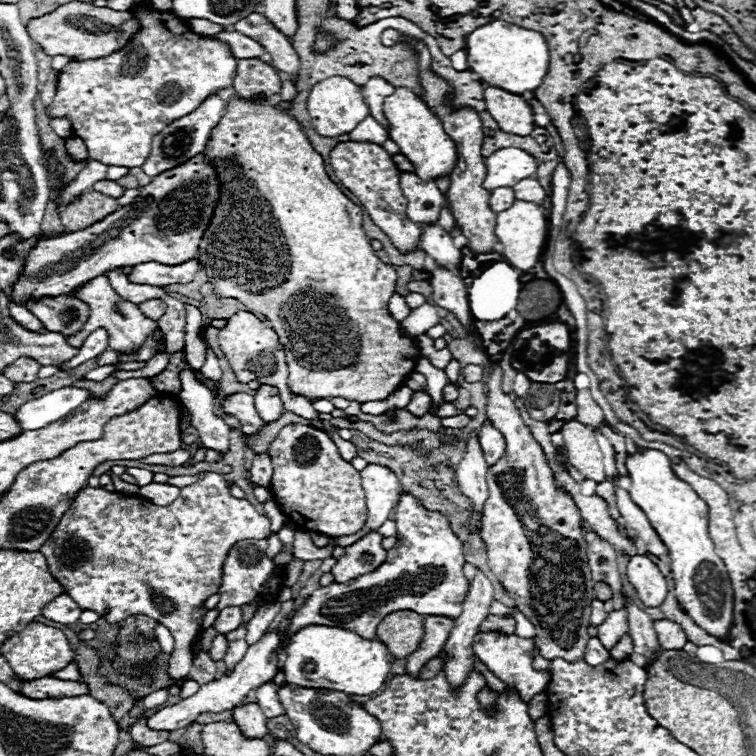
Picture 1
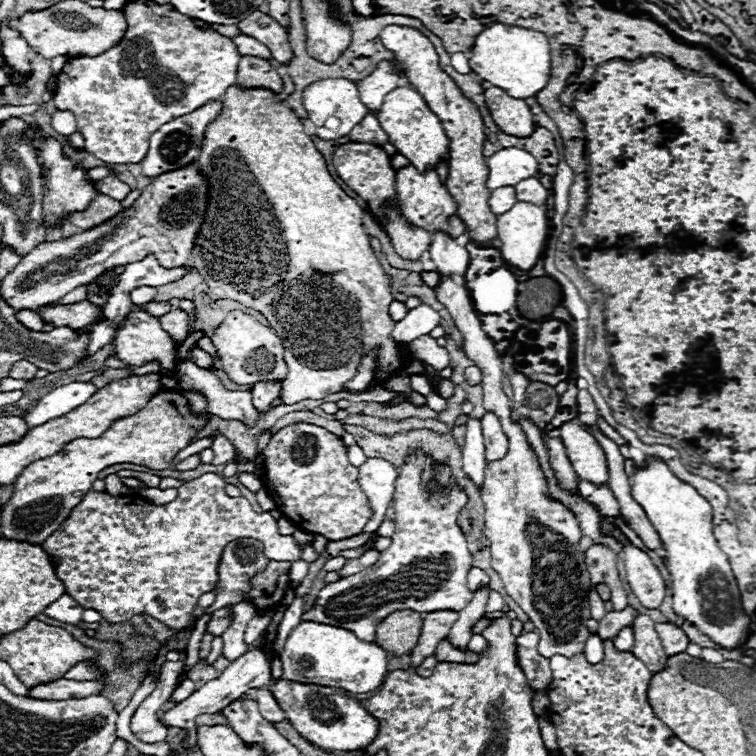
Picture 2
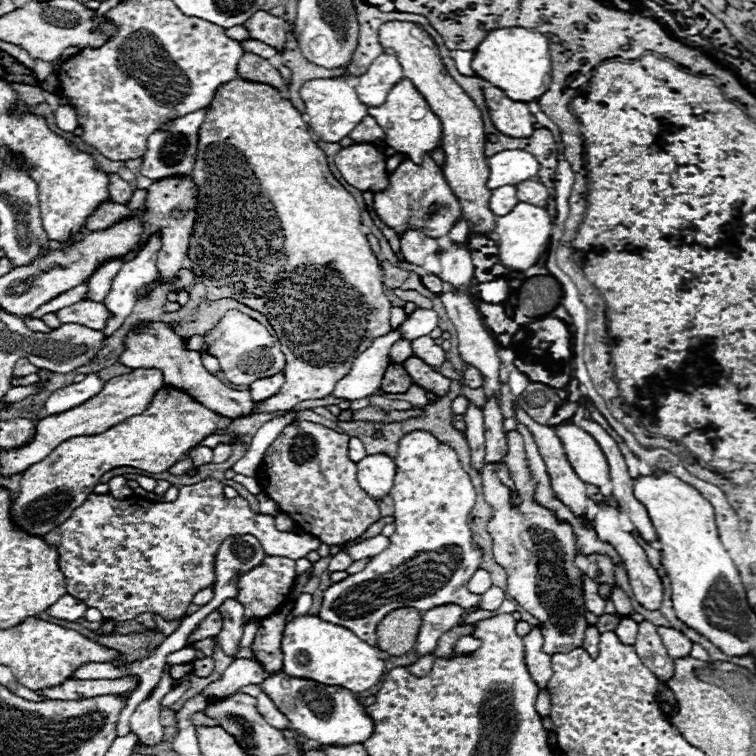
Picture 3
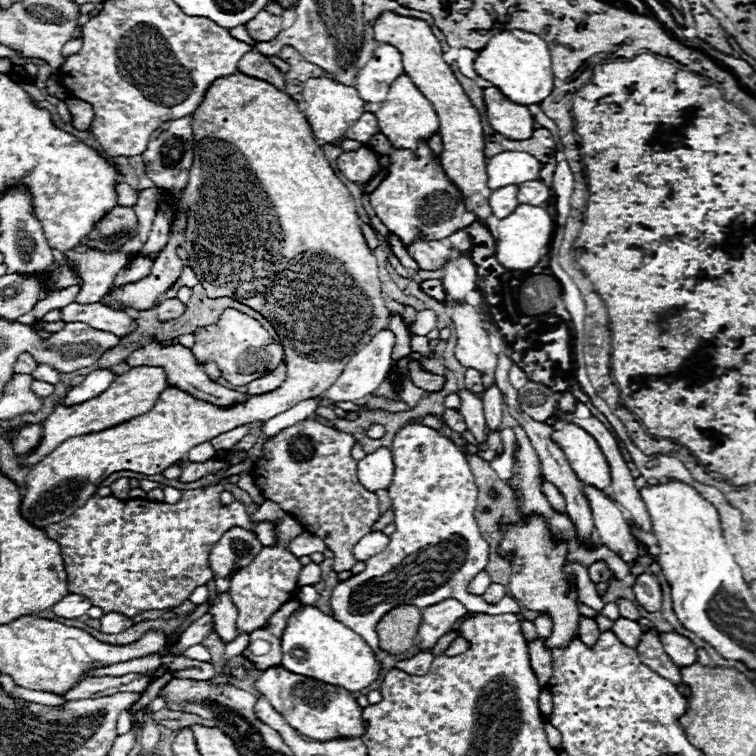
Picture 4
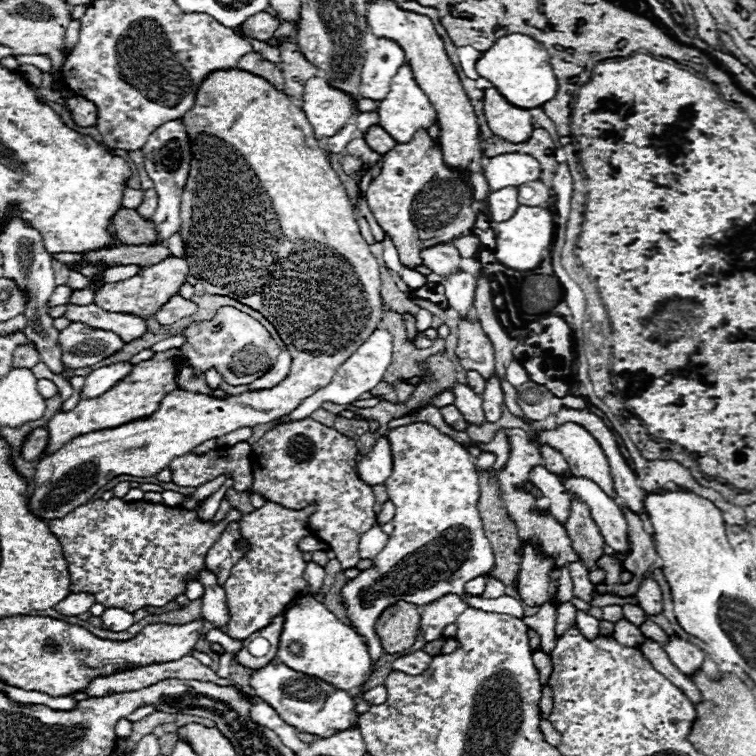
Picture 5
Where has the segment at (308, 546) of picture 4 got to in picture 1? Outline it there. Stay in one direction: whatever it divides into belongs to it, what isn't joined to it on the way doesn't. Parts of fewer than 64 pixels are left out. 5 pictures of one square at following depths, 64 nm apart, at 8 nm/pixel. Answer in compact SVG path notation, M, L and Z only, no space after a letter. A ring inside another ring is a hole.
M208 472L208 474L204 474L204 478L200 478L200 480L196 480L194 484L190 484L190 486L184 486L182 490L180 490L180 496L176 498L176 502L172 502L170 506L156 506L156 504L152 504L152 502L148 502L148 500L142 500L140 496L126 496L126 494L120 494L120 492L106 492L104 488L86 488L86 490L82 490L78 496L76 496L76 500L72 502L72 506L70 506L70 510L62 516L62 522L56 526L56 530L52 532L52 536L48 538L48 542L46 544L42 544L42 548L40 548L40 552L46 556L46 562L48 562L48 568L50 568L50 572L52 572L52 576L64 586L64 592L82 608L82 610L94 610L94 612L98 612L106 622L110 622L110 624L118 624L120 620L124 620L124 618L128 618L128 616L136 616L136 614L144 614L144 616L150 616L150 618L154 618L154 620L158 620L160 624L164 624L170 632L172 632L172 636L174 636L174 652L172 652L172 658L168 660L168 668L166 668L166 674L172 678L172 680L178 680L178 678L184 678L188 672L190 672L190 668L192 668L192 662L194 662L194 656L192 656L192 652L190 652L190 642L192 642L192 638L198 634L198 628L200 628L200 622L202 622L202 604L204 604L204 600L208 598L208 596L212 596L212 594L218 594L218 590L220 590L220 584L222 584L222 564L224 564L224 560L226 560L226 556L228 556L228 550L236 544L236 542L240 542L240 540L246 540L246 538L266 538L268 540L268 548L266 548L266 554L268 554L268 558L272 558L274 560L274 556L278 554L278 552L282 552L282 540L278 538L278 534L274 534L272 532L272 528L270 528L270 518L268 516L262 516L262 514L258 514L256 510L254 510L254 506L246 500L246 498L232 498L230 496L230 492L228 492L228 488L226 488L226 480L224 480L224 476L222 474L216 474L216 472ZM170 686L160 688L160 690L152 692L152 694L148 694L148 696L144 698L144 708L146 708L146 710L152 710L152 708L156 708L156 706L164 704L164 702L168 700L168 688L170 688ZM140 716L140 718L136 718L136 722L130 726L132 740L138 742L138 744L144 744L144 746L154 746L154 744L160 744L160 742L168 740L168 732L148 728L146 718L148 718L148 716Z

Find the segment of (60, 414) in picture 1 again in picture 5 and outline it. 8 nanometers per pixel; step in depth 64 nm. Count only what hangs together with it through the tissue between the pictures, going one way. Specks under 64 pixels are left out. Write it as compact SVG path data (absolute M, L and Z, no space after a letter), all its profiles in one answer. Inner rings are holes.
M114 362L114 364L94 370L92 374L86 376L80 396L82 398L96 398L96 396L108 392L112 386L122 382L122 378L126 378L132 372L132 368L134 368L134 364L130 364L130 362Z

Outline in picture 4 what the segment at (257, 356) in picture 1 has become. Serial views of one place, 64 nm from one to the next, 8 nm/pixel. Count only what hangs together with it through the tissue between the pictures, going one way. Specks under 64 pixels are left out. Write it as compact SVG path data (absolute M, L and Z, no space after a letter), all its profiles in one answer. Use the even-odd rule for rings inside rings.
M226 308L216 324L200 326L194 332L194 346L190 348L198 364L216 362L222 378L234 386L246 386L256 378L270 374L280 360L284 358L282 346L270 338L270 334L262 328L262 324L234 308Z

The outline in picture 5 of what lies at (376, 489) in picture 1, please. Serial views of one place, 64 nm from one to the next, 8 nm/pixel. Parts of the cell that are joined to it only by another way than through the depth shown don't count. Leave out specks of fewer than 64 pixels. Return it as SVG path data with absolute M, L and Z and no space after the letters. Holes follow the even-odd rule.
M380 436L372 450L358 462L358 476L368 486L384 484L392 470L392 452L388 438Z

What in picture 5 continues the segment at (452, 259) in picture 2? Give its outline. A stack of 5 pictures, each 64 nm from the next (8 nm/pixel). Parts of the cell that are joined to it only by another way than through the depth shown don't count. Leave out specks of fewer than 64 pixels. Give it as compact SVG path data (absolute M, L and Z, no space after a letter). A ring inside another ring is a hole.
M458 272L446 280L444 288L446 288L448 306L454 308L460 318L472 318L474 316L476 278L468 272Z

